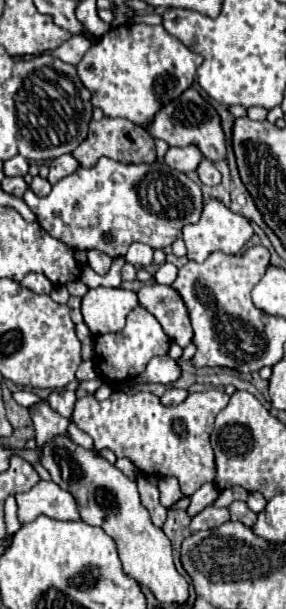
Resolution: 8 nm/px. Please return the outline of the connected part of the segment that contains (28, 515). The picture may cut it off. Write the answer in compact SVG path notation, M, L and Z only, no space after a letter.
M40 480L32 490L16 494L16 504L20 524L28 524L42 514L56 520L80 520L74 496L52 480Z

